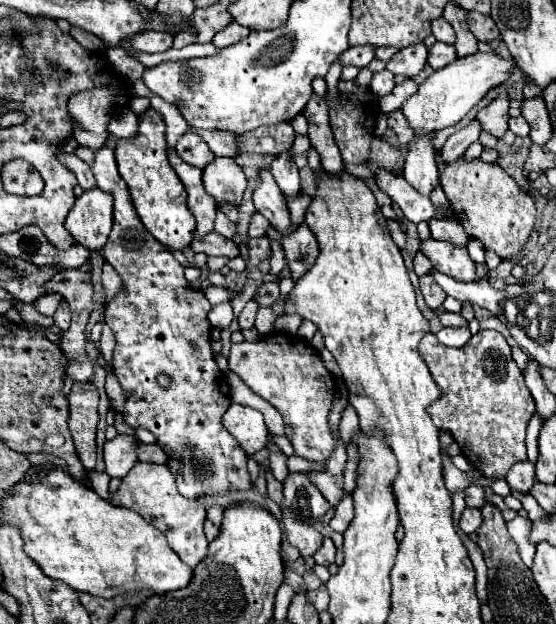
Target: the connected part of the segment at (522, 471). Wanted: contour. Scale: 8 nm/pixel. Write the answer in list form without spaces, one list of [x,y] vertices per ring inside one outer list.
[[[530,461],[516,463],[510,469],[510,473],[506,475],[506,481],[508,481],[508,485],[510,485],[512,491],[528,493],[532,489],[532,481],[534,481],[534,465]]]

